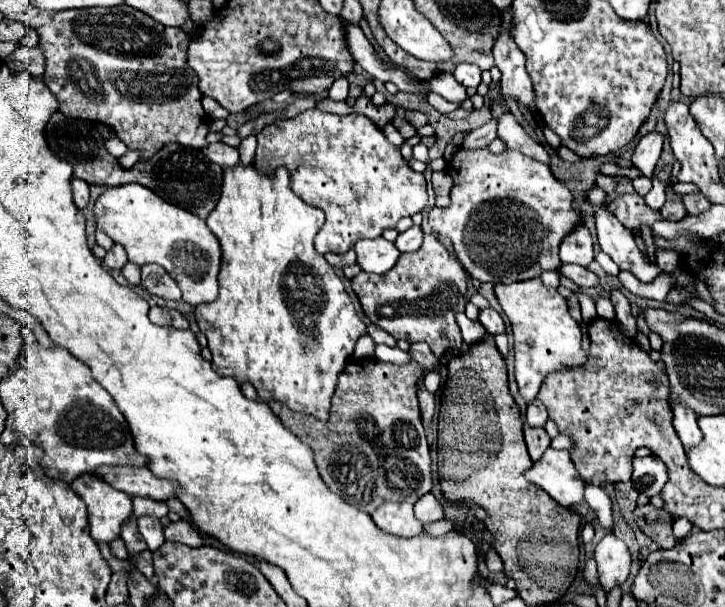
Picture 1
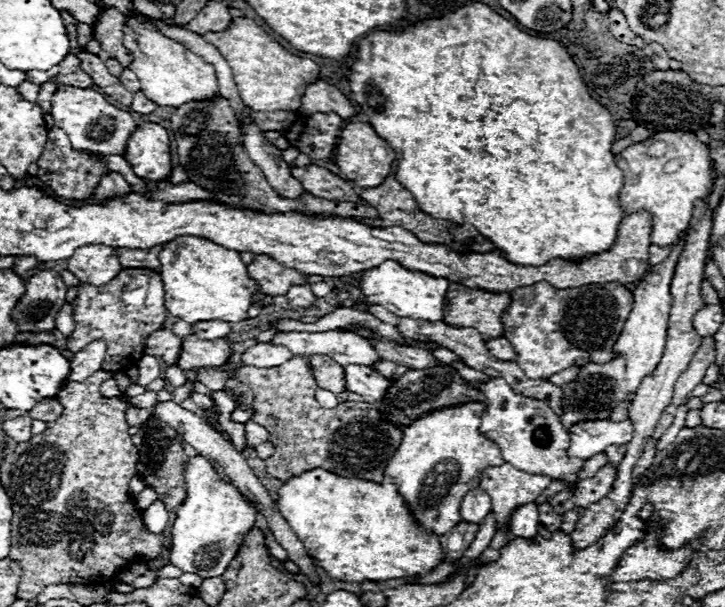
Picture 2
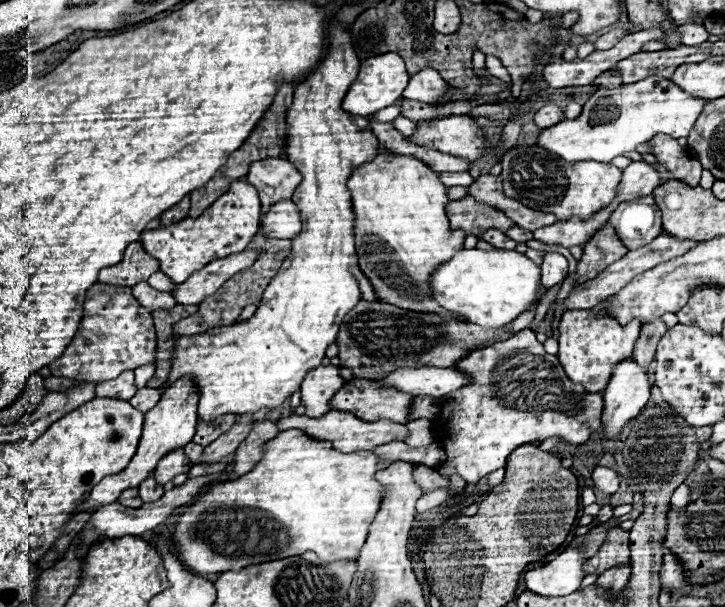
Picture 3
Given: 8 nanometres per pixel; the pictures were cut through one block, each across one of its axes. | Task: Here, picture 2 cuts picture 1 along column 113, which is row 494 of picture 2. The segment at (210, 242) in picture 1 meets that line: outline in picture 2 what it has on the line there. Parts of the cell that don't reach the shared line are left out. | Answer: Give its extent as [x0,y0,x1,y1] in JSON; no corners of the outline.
[168,456,256,578]

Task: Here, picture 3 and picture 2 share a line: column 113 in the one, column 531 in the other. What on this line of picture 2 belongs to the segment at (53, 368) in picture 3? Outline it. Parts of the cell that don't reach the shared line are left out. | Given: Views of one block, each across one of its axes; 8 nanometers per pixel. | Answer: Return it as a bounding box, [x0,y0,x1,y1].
[502,282,632,380]

